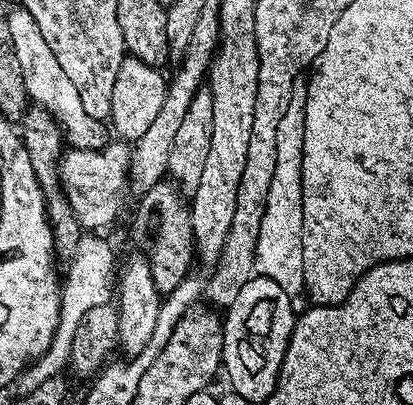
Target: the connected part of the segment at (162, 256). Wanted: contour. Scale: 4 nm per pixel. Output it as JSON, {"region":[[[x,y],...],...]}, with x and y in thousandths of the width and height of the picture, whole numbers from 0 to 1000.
{"region":[[[397,442],[375,452],[329,499],[332,528],[322,536],[322,585],[351,602],[349,622],[366,659],[375,709],[397,728],[424,719],[448,684],[460,681],[458,664],[472,654],[472,607],[462,560],[460,509],[443,489],[441,469],[416,444]]]}

